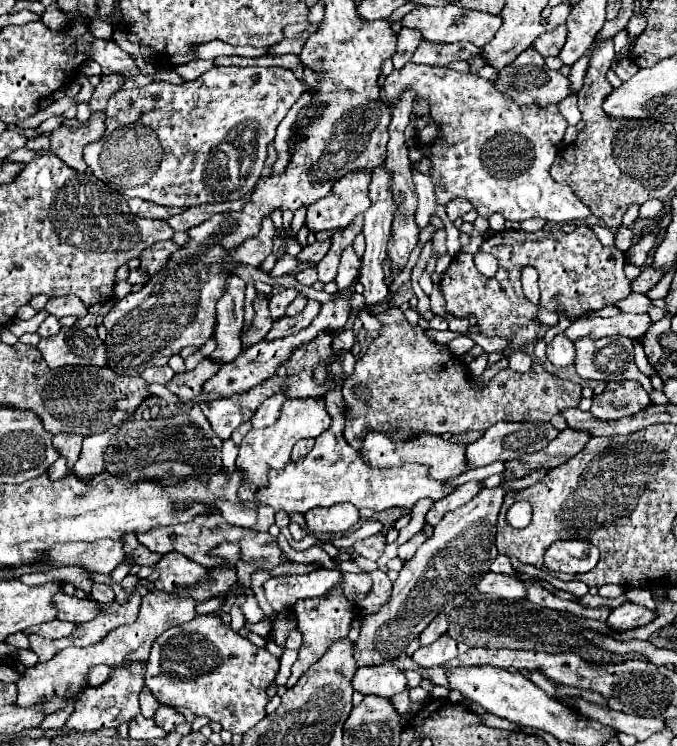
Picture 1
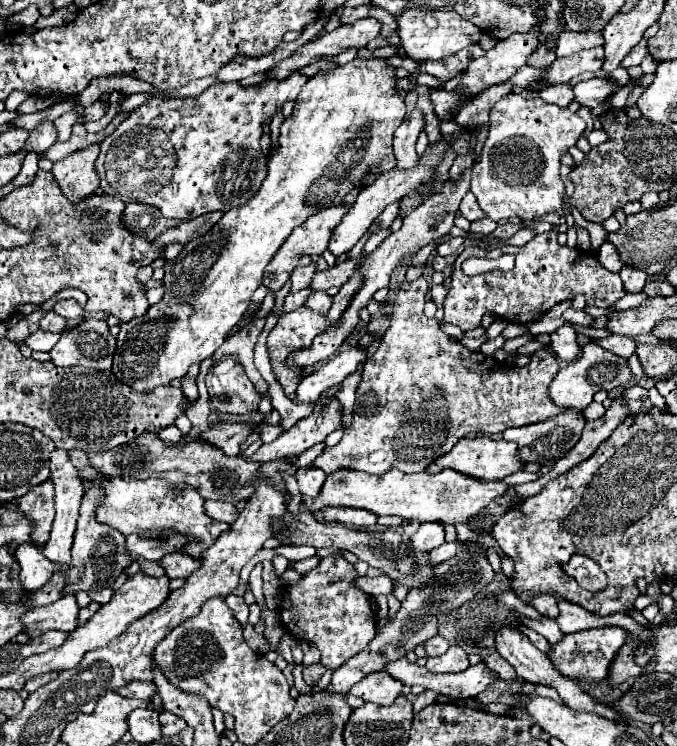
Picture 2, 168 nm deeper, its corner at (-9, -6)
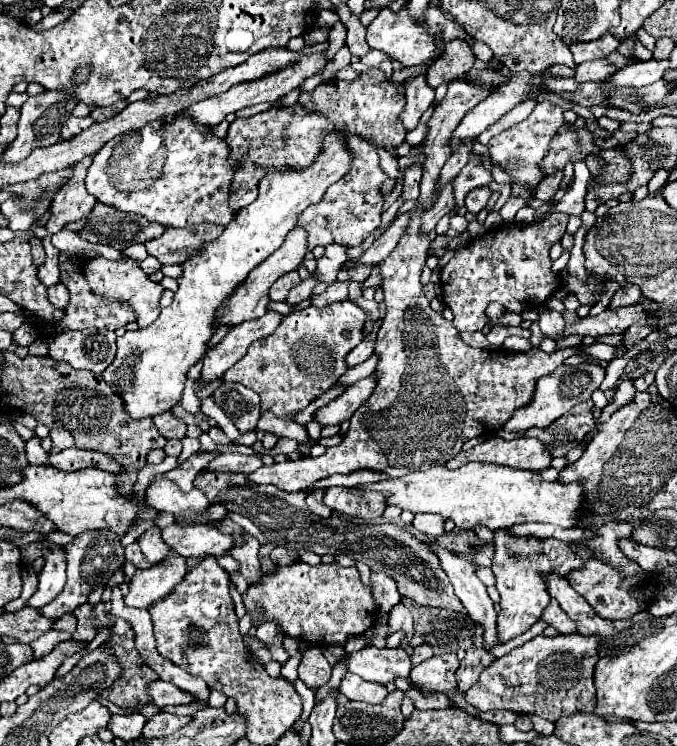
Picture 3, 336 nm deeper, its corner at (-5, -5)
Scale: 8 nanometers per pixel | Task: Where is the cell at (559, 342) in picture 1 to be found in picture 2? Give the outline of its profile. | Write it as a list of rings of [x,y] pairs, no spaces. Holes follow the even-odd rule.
[[[566,323],[566,325],[562,325],[556,333],[552,333],[550,335],[552,337],[552,343],[550,343],[550,347],[552,347],[552,351],[554,351],[554,355],[560,359],[560,361],[574,361],[576,357],[578,357],[578,353],[580,353],[580,347],[578,347],[578,341],[576,341],[576,331],[574,331],[574,327],[570,325],[570,323]]]

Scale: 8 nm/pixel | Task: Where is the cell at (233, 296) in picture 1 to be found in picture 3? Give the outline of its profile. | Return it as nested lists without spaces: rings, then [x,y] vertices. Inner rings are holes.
[[[224,382],[212,396],[242,434],[256,430],[260,418],[260,398],[256,396],[256,392],[240,384]]]

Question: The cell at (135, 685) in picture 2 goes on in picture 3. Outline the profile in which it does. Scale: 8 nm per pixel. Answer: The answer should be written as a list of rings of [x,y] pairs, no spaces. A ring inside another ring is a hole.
[[[156,680],[148,686],[148,694],[154,704],[158,706],[174,706],[174,704],[192,704],[196,702],[196,696],[176,688],[174,684],[168,684],[164,680]]]

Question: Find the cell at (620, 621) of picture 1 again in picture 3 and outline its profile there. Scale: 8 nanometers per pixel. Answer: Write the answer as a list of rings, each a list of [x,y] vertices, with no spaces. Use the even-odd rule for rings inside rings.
[[[558,634],[554,638],[536,636],[526,644],[514,648],[510,654],[496,658],[488,668],[482,670],[478,682],[464,694],[466,702],[472,704],[478,712],[488,712],[496,708],[512,710],[518,714],[536,714],[550,722],[560,720],[562,716],[572,716],[576,712],[590,714],[596,704],[594,694],[594,664],[598,660],[598,638],[596,636],[582,636],[582,634]]]

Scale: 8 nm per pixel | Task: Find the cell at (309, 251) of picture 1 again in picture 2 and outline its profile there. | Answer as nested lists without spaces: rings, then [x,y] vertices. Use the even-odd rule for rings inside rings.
[[[314,263],[306,265],[306,267],[296,267],[290,275],[290,281],[292,281],[292,291],[298,291],[298,289],[304,289],[308,287],[308,281],[312,279],[314,275]]]

